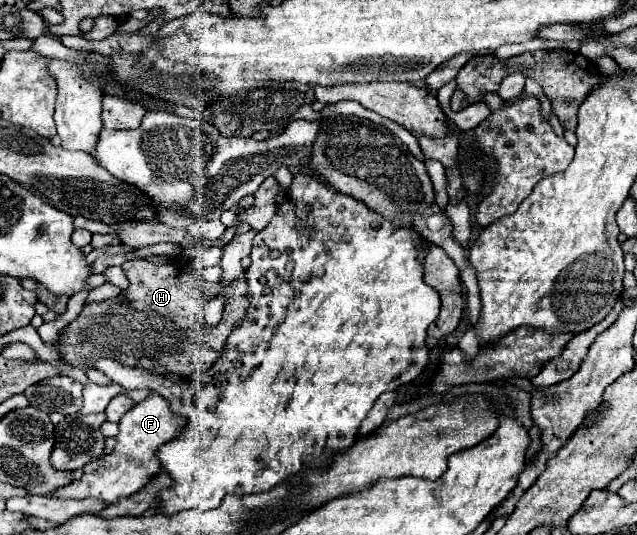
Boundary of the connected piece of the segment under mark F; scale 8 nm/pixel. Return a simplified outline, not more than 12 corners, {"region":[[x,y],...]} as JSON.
{"region":[[158,393],[122,415],[116,447],[98,471],[56,499],[136,493],[160,469],[156,449],[186,421]]}

